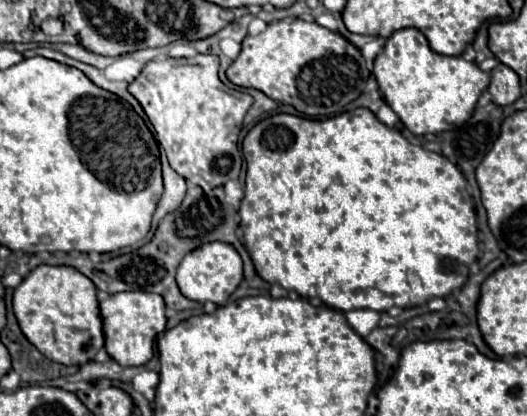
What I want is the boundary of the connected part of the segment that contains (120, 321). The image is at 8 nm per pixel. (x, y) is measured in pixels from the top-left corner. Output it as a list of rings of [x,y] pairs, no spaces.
[[[125,291],[101,301],[105,325],[105,349],[119,365],[145,365],[153,357],[155,337],[165,331],[165,303],[161,295],[147,291]]]

